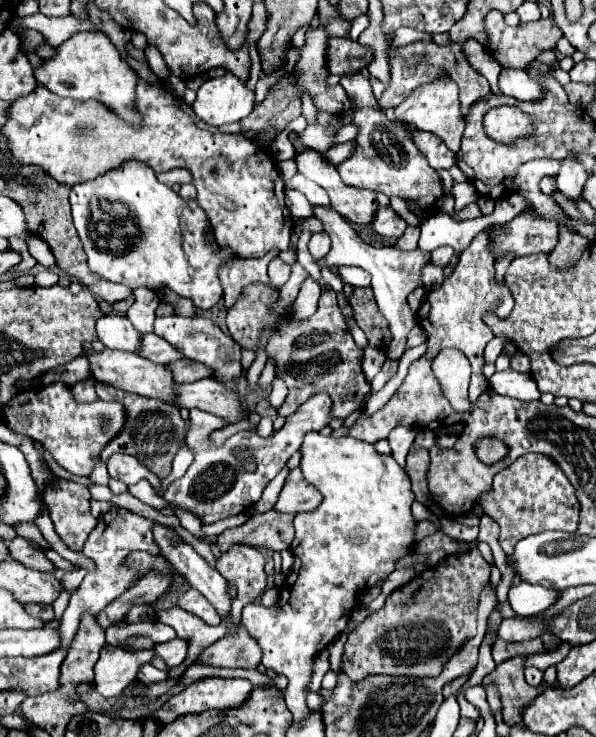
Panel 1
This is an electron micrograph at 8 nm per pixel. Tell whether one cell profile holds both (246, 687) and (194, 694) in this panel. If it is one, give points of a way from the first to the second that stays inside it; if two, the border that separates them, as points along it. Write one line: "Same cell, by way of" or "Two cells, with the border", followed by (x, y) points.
Same cell, by way of (224, 699)

